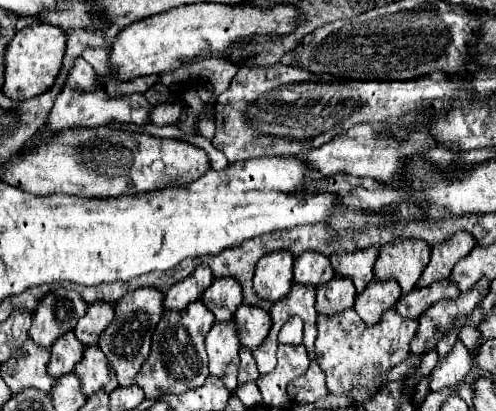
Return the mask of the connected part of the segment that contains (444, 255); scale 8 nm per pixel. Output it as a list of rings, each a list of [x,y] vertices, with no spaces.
[[[457,232],[447,242],[433,246],[431,248],[431,262],[423,270],[423,274],[421,274],[419,282],[417,282],[417,288],[429,286],[429,284],[439,282],[439,280],[445,280],[451,274],[453,266],[463,256],[467,256],[473,250],[473,246],[475,246],[475,240],[467,232]]]

